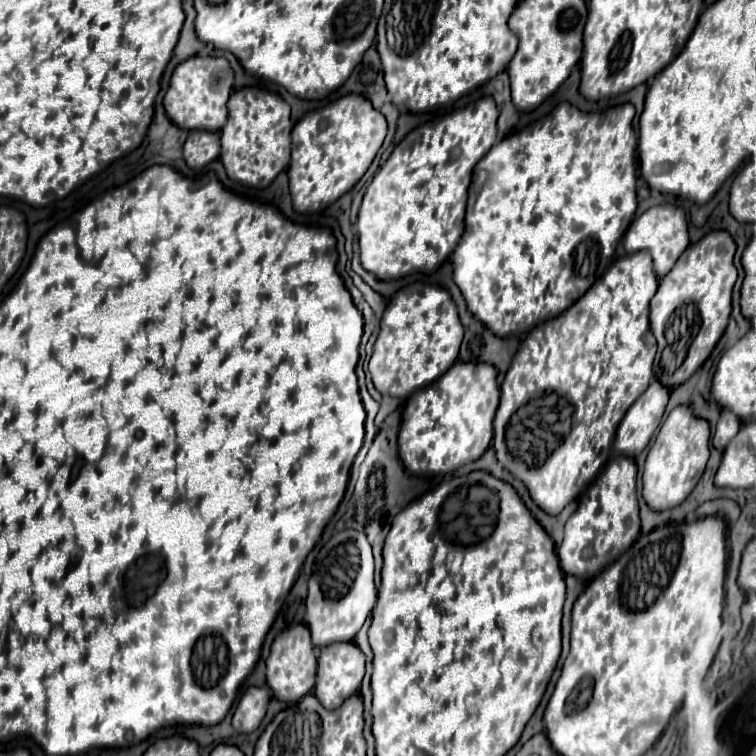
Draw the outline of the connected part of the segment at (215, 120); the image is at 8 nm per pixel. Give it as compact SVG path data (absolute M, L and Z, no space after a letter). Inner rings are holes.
M188 57L172 73L170 87L164 97L164 109L170 121L182 129L220 131L222 123L226 123L226 101L232 93L232 83L234 71L224 57Z

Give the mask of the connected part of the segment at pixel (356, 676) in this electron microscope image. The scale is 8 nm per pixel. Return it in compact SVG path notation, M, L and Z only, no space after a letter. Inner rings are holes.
M352 641L330 643L320 649L314 695L326 709L336 709L354 695L364 677L364 653Z

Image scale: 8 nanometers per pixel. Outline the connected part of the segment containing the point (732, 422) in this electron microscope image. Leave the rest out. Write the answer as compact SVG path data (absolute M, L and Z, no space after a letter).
M722 409L722 411L720 411L720 417L718 417L718 423L716 423L714 437L712 437L714 447L720 449L720 451L724 451L726 443L728 443L728 441L738 433L740 423L742 423L742 421L740 421L732 411Z

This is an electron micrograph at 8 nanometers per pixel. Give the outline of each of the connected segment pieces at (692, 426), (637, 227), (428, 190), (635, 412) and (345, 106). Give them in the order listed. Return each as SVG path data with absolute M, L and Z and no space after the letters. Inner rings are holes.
M676 405L670 415L666 417L666 421L662 423L650 451L644 463L644 489L642 489L642 497L644 501L656 509L670 509L680 505L688 493L694 489L694 485L698 483L706 461L708 461L708 439L710 439L710 425L706 419L696 417L690 405Z
M656 205L650 207L648 211L644 211L640 217L636 217L630 225L630 229L624 235L624 249L628 253L640 251L640 249L648 249L652 259L654 259L654 271L658 273L658 277L666 275L666 271L670 271L670 267L674 267L678 255L688 247L690 239L688 239L688 225L686 225L686 213L684 209L676 207L676 205Z
M482 97L476 103L444 115L434 123L416 127L394 147L382 169L378 169L372 183L366 187L356 221L360 261L366 271L388 281L404 277L408 271L434 271L442 261L448 259L464 231L466 191L472 169L496 143L496 119L498 107L494 99Z
M654 379L648 389L630 405L624 419L618 425L614 451L626 457L636 457L648 445L650 437L658 429L666 403L668 403L668 387L664 387L658 379Z
M344 95L322 109L306 113L292 129L292 161L288 167L292 205L298 213L320 211L366 173L386 137L386 117L364 95Z

